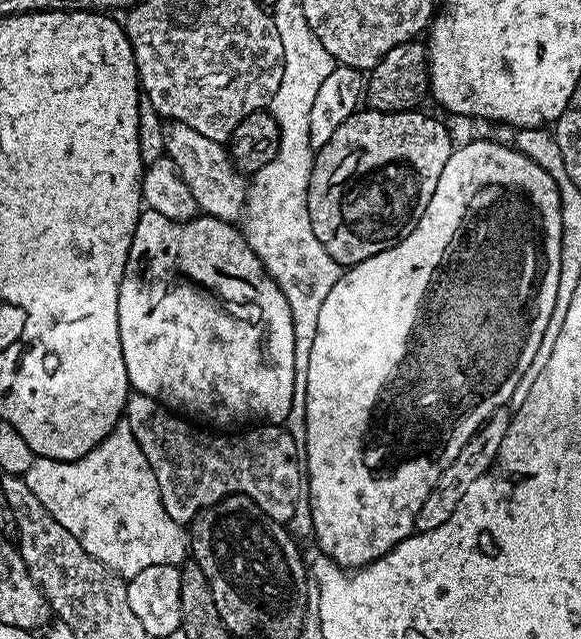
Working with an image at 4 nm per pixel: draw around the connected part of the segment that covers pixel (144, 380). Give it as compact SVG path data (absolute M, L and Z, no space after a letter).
M143 209L138 215L132 248L128 252L126 271L120 284L118 323L120 324L120 348L124 352L124 368L128 372L131 391L149 398L157 398L173 407L179 415L190 420L199 418L200 421L207 422L202 424L210 428L222 428L218 426L242 428L247 424L285 424L288 420L292 412L292 400L296 388L294 379L296 332L292 324L292 308L282 289L274 283L274 277L266 271L256 252L252 252L252 248L246 242L245 233L235 223L209 216L195 216L189 222L177 222L168 220L168 216L160 216L160 212L155 210Z

